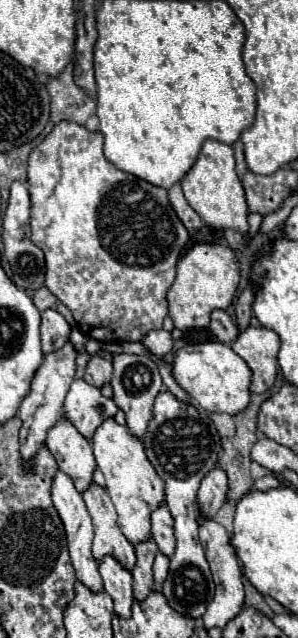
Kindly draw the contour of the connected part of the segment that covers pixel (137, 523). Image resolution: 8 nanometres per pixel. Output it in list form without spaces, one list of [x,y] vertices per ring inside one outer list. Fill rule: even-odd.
[[[108,418],[96,428],[92,448],[96,464],[106,478],[106,490],[118,512],[118,524],[124,536],[132,544],[146,540],[150,536],[150,514],[164,502],[164,484],[154,472],[150,460],[146,460],[142,442],[126,426],[120,426],[114,418]]]

